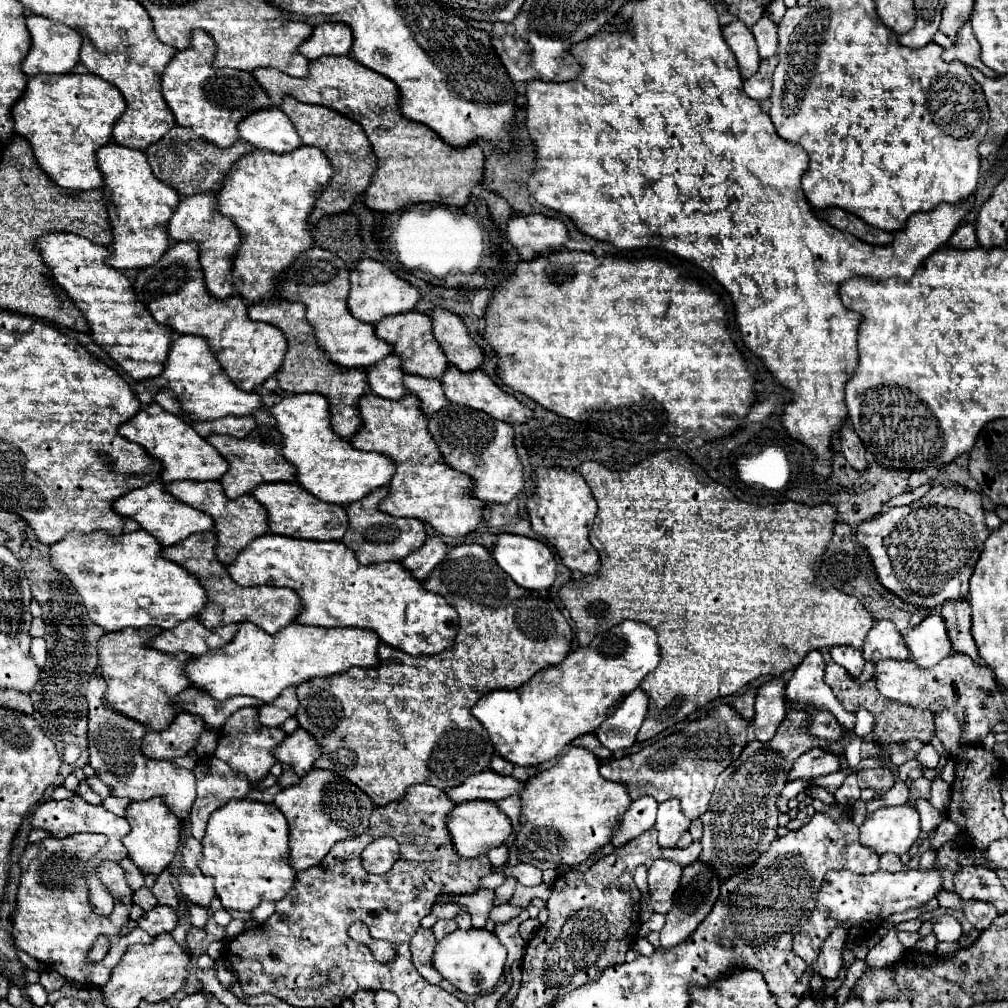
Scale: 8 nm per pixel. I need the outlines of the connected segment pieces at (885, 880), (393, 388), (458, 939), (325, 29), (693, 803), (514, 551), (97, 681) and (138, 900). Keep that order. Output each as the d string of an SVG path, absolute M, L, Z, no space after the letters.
M928 868L928 870L902 870L902 872L884 872L884 870L878 870L874 874L868 874L868 876L860 876L860 874L854 874L854 872L848 872L848 870L830 870L826 876L824 876L824 882L820 886L820 892L818 892L818 900L816 900L816 906L810 914L810 918L806 920L806 924L800 928L800 932L794 936L794 952L806 960L808 964L812 964L818 956L818 950L820 950L820 944L822 940L830 934L830 930L838 924L846 924L846 926L862 926L866 928L874 928L874 920L880 922L880 920L886 920L890 918L892 914L896 912L904 912L904 910L918 910L918 908L924 908L928 904L928 900L936 898L936 894L942 890L942 870L940 868Z
M390 354L386 356L382 362L366 368L368 372L368 384L370 390L382 398L390 398L390 400L398 400L404 398L408 394L402 378L402 360L398 354Z
M470 928L470 930L456 930L448 934L434 952L432 958L436 970L450 980L456 988L460 988L466 994L488 994L496 988L504 974L504 964L506 964L506 948L504 944L496 938L494 932L486 928Z
M324 22L314 28L312 36L298 48L308 60L316 60L322 54L344 56L352 50L352 28L344 22Z
M716 704L702 718L692 720L680 732L674 732L662 740L646 744L634 754L606 760L600 766L600 774L608 780L622 782L630 788L632 800L638 796L654 796L656 802L678 798L686 818L700 818L712 796L718 774L734 762L746 746L746 720L734 712L728 704Z
M500 534L492 554L500 568L522 588L548 590L556 582L554 554L538 540L518 534Z
M92 674L88 680L86 700L88 700L88 750L90 750L90 766L96 776L102 778L114 790L114 796L126 796L132 802L148 800L152 796L162 796L170 810L184 820L188 810L196 798L196 778L190 770L178 768L172 760L152 760L146 758L140 750L142 736L146 734L146 726L138 720L128 718L122 712L112 710L106 704L106 680L100 674Z
M142 886L140 890L136 890L136 892L134 892L134 904L138 904L138 906L140 906L140 908L144 908L144 910L150 910L150 908L154 908L154 906L158 904L158 900L152 896L150 888Z

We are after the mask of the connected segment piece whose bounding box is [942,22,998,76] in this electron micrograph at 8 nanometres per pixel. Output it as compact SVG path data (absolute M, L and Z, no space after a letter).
M964 22L964 24L962 24L962 28L960 28L958 34L956 34L956 44L952 44L948 50L944 50L942 58L944 58L946 62L950 62L950 60L960 60L960 62L966 64L966 66L978 68L978 70L980 70L982 74L986 74L986 76L998 76L996 72L992 72L990 68L986 68L986 66L982 64L982 60L980 60L980 44L978 44L978 40L976 40L976 36L974 36L974 32L972 32L970 22Z

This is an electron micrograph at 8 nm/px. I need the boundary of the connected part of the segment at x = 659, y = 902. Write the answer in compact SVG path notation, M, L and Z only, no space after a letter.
M654 860L648 868L648 888L650 888L650 904L654 912L666 914L672 906L674 892L680 884L684 866L674 860Z

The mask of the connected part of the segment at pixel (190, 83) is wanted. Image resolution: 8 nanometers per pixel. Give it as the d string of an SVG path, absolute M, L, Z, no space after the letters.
M194 30L192 46L178 52L162 74L162 96L168 102L180 126L188 126L196 132L196 136L226 148L240 138L238 124L246 116L262 108L270 108L272 102L250 72L214 68L212 66L214 54L216 54L214 38L204 30Z

